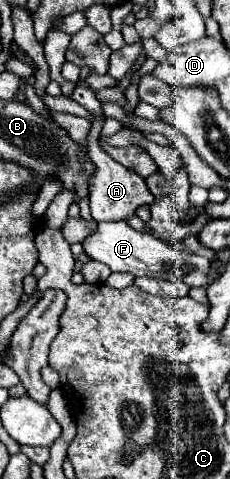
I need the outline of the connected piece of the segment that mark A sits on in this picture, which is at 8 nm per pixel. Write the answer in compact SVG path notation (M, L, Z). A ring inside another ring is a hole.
M84 66L80 71L80 81L77 83L71 99L88 109L96 119L92 121L92 127L87 136L89 157L95 165L95 173L89 180L89 205L91 205L91 215L93 219L99 221L113 221L113 219L127 219L133 217L135 211L143 205L151 205L155 201L155 197L151 195L151 191L147 189L143 177L139 177L135 171L127 169L123 165L114 161L100 146L98 138L104 125L103 111L100 102L96 98L96 93L91 90L85 83L85 79L89 76L91 70Z

